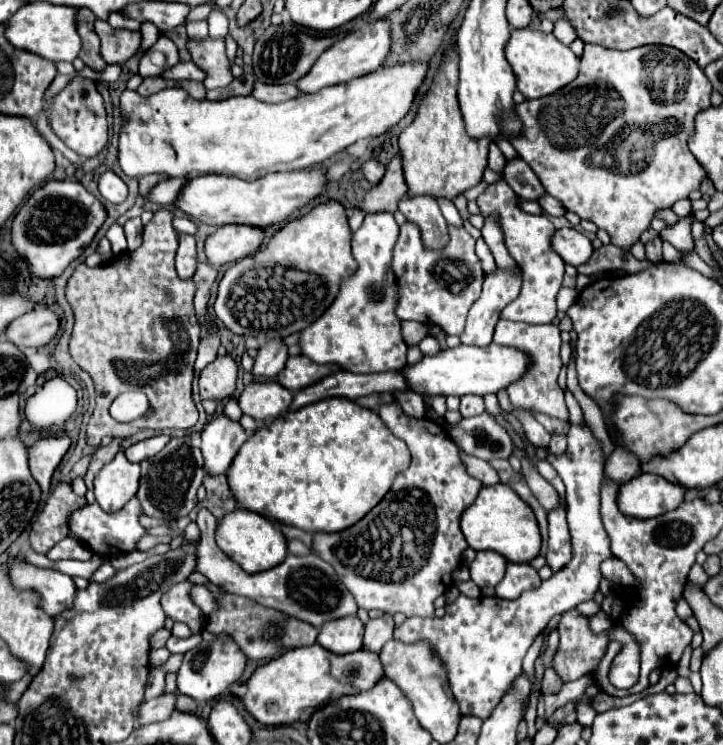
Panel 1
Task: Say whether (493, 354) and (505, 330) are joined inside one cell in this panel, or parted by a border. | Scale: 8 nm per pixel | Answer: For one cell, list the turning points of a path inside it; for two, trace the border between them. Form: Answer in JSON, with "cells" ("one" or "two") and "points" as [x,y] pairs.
{"cells":"two","points":[[492,341],[503,346],[521,349],[532,356],[532,367],[529,368],[527,374],[521,378],[521,381],[514,383],[506,390]]}

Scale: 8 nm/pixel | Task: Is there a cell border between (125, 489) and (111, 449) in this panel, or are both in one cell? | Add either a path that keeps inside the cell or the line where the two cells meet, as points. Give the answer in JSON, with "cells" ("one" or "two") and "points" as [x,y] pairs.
{"cells":"two","points":[[93,490],[95,476],[105,464],[113,460],[120,449]]}

